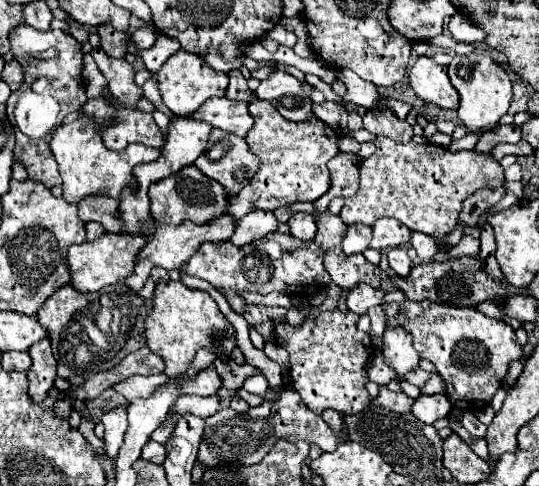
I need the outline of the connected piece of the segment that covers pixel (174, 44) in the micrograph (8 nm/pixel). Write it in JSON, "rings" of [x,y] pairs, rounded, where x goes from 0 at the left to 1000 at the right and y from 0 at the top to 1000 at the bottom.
{"rings":[[[306,72],[291,76],[286,93],[275,103],[260,103],[241,84],[237,109],[262,117],[271,140],[280,148],[295,148],[302,130],[336,99],[332,86]]]}

